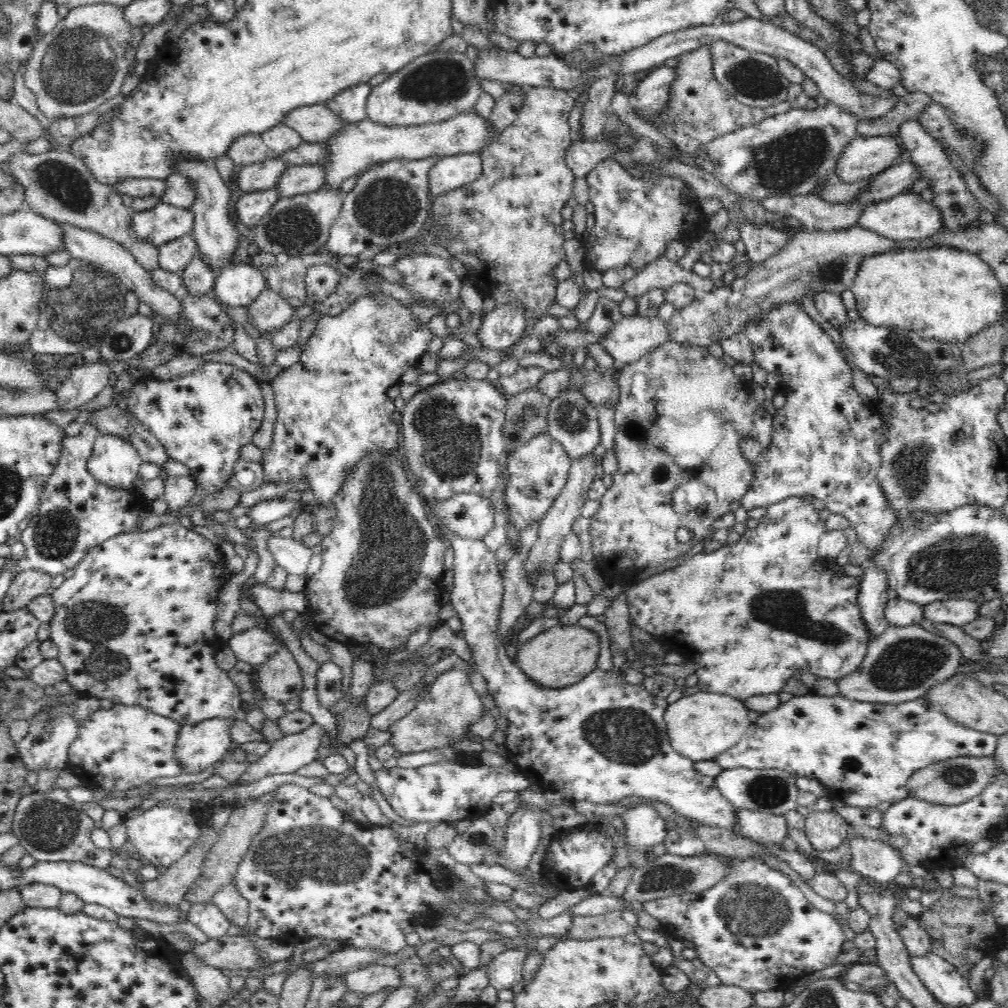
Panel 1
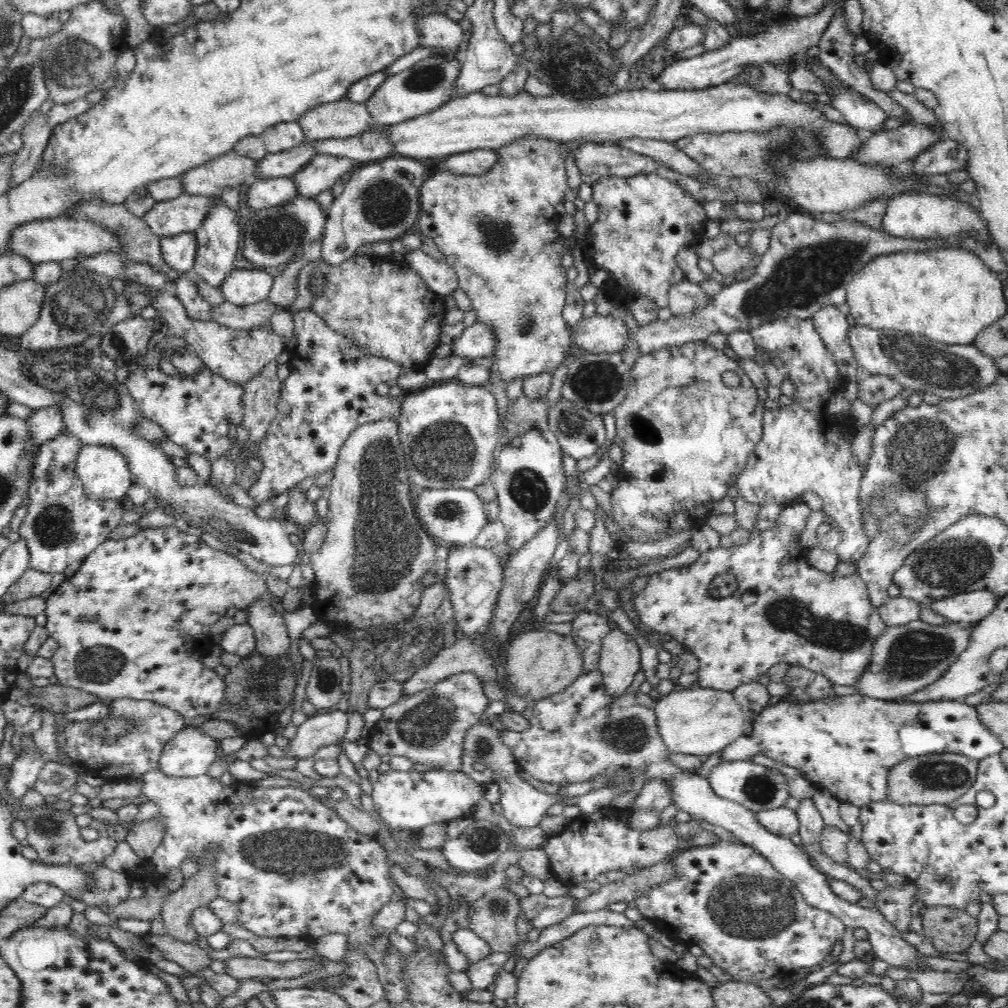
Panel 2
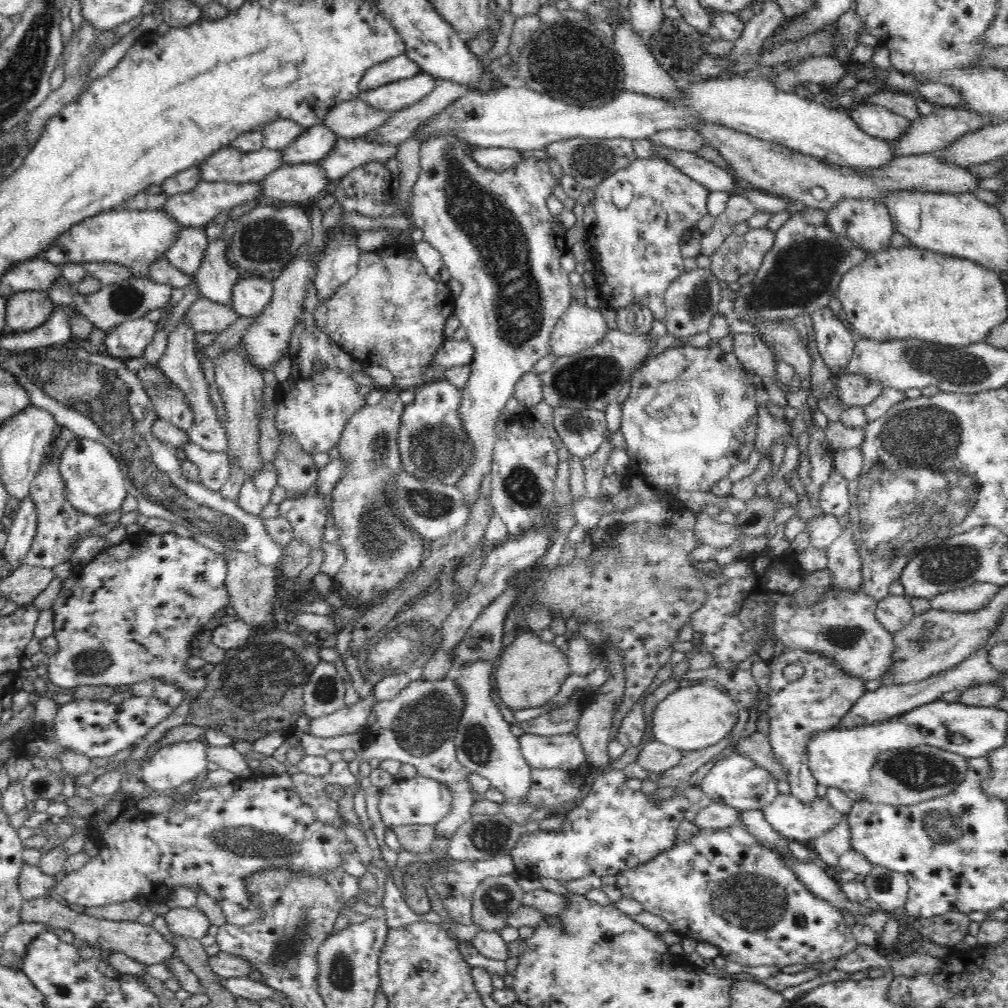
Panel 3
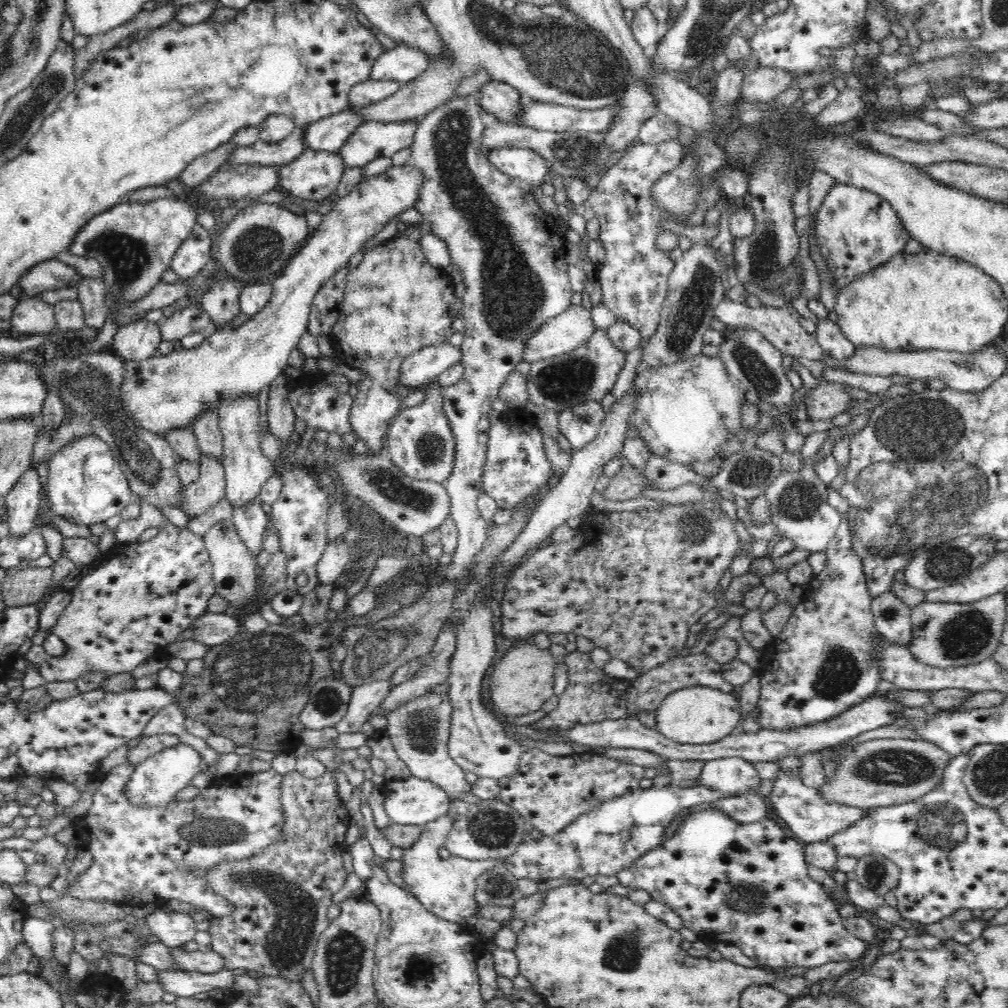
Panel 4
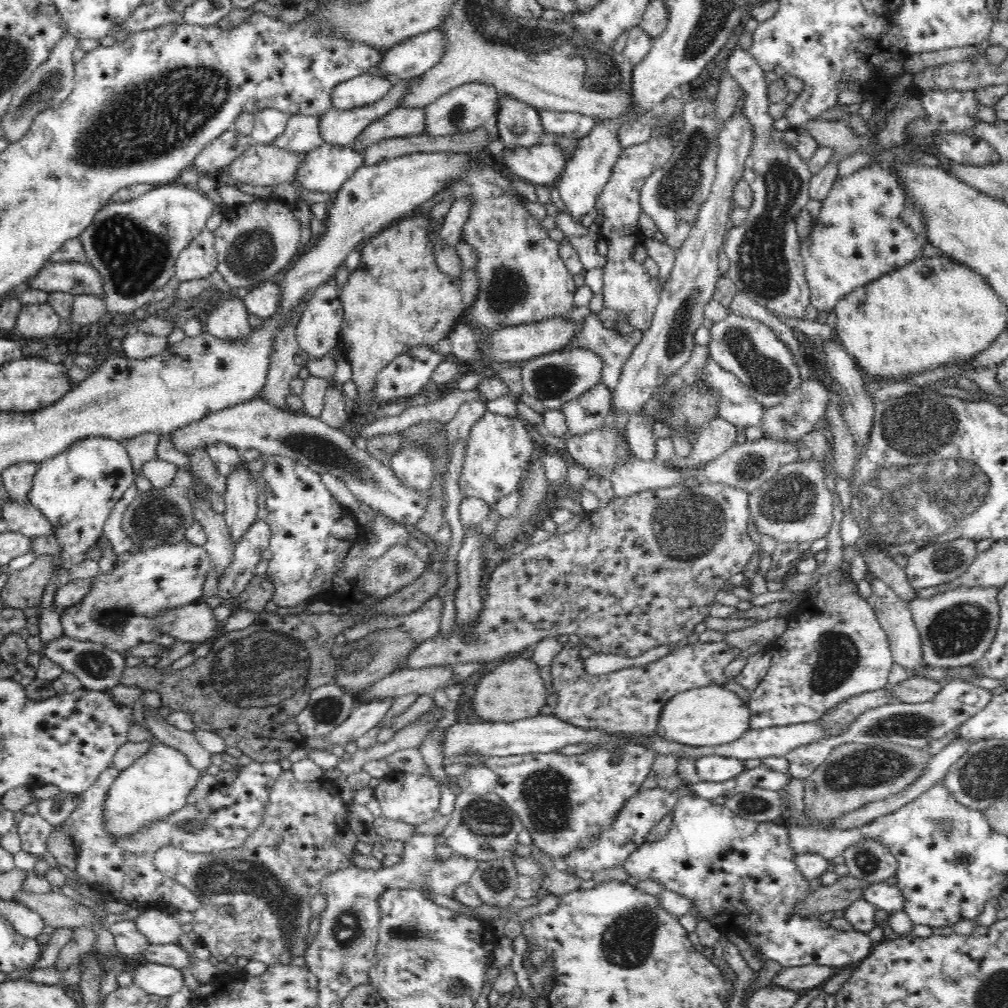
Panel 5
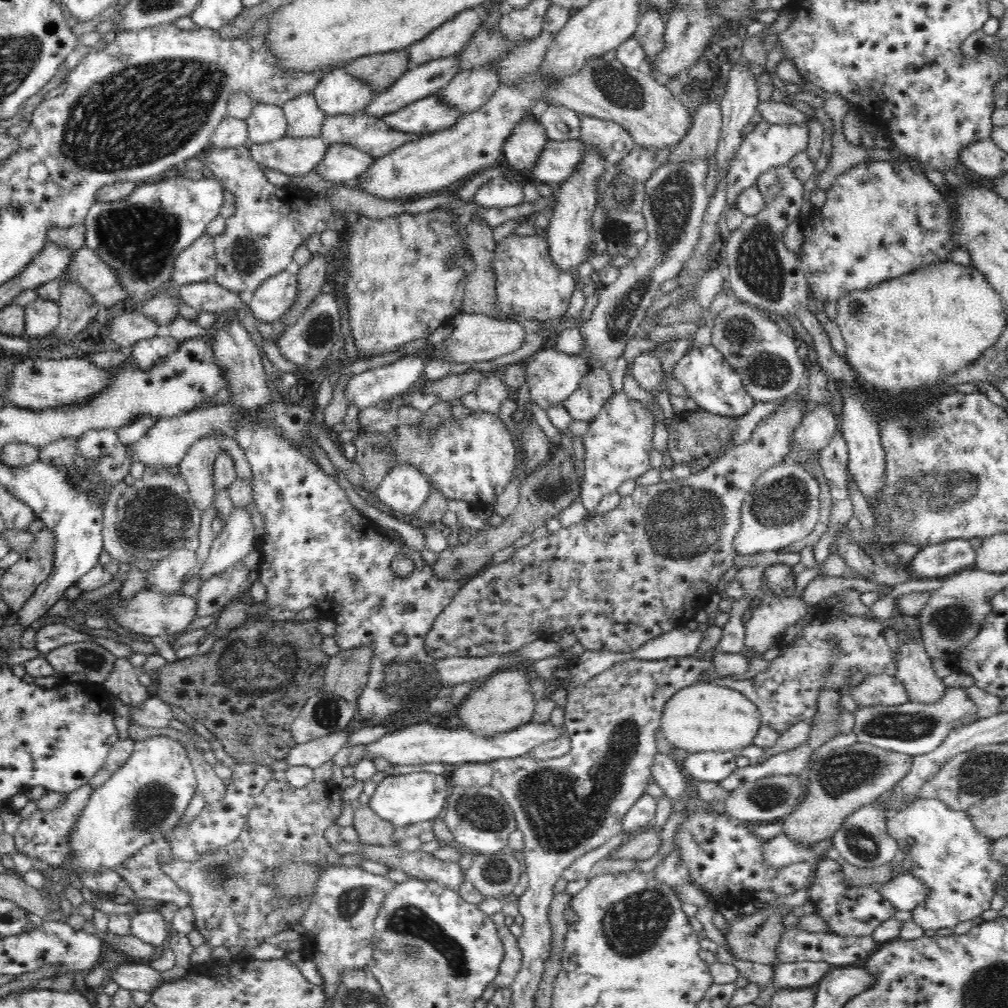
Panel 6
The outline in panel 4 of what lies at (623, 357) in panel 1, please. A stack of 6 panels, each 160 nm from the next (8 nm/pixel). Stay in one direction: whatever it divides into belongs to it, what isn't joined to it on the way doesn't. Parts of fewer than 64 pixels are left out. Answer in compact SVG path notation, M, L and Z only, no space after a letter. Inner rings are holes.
M571 305L563 314L550 318L530 336L524 362L532 364L563 356L584 345L596 331L591 312L582 305Z

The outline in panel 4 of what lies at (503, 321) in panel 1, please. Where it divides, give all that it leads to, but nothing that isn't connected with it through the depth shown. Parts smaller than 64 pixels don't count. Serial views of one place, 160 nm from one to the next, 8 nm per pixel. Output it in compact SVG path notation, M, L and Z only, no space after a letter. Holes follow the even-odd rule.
M449 341L426 346L405 359L401 367L401 383L398 386L423 390L437 384L439 375L454 364L461 363L462 356L460 347L453 346Z

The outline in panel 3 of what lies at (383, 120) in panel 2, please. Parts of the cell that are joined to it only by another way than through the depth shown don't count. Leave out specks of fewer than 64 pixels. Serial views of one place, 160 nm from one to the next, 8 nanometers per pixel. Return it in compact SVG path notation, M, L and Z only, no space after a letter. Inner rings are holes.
M420 71L414 76L359 92L358 98L372 108L394 114L420 102L434 90L438 82L432 75Z

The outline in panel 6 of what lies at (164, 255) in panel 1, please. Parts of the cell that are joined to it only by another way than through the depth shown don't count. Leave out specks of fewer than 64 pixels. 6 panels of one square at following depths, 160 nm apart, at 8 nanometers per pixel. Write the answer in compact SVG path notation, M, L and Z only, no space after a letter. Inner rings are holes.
M208 234L199 237L176 258L174 264L171 279L177 286L206 282L210 276L215 276L218 268L214 238Z

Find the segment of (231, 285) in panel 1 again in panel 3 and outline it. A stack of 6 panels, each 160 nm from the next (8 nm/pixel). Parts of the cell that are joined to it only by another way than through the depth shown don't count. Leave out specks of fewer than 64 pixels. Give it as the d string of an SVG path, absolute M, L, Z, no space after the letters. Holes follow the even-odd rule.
M243 275L234 284L232 307L239 316L260 316L273 298L273 282L263 276Z

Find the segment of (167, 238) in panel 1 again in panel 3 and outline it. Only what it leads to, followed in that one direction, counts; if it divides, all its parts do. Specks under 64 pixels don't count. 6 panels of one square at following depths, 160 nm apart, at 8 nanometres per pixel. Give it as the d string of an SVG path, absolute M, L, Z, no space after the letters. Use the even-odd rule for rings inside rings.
M200 181L190 192L177 194L166 199L161 206L170 219L178 222L183 228L205 227L213 222L221 212L229 210L241 204L245 204L255 198L259 199L261 193L260 182L250 184L234 184L233 182L206 182Z

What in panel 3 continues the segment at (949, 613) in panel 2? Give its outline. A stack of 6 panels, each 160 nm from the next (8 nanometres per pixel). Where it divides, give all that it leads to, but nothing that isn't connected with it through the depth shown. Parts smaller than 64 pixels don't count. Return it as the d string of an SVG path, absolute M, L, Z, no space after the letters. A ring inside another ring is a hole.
M974 582L956 590L942 592L930 598L932 609L950 612L976 612L990 604L990 600L998 594L1000 586L989 582Z

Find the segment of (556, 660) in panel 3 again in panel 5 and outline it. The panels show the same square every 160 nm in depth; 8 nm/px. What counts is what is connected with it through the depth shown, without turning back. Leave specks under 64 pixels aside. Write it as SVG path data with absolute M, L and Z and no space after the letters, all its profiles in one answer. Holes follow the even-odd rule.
M514 658L509 662L500 662L479 681L473 696L474 713L486 722L511 722L540 715L540 710L547 705L548 695L544 679L539 668L531 659Z

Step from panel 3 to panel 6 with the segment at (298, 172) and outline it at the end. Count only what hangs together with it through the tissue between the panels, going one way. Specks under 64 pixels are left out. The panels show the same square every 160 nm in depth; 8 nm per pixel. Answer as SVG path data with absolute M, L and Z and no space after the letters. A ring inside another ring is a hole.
M344 143L328 145L324 158L317 164L315 170L324 180L330 180L340 185L344 182L354 182L376 160L372 155L363 150L354 148Z

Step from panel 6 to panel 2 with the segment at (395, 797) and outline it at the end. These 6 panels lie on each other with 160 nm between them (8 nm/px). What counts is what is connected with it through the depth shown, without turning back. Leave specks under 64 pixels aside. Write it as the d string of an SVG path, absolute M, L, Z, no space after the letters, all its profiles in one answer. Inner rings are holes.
M390 770L380 774L378 782L373 784L371 797L378 814L392 830L414 833L429 824L446 824L448 821L470 817L478 800L485 797L486 790L485 784L478 784L461 771Z

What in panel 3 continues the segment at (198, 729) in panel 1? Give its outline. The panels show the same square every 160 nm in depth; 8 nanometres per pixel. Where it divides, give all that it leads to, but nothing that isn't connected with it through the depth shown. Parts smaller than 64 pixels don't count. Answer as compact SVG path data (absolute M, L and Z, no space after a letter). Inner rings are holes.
M192 740L160 748L140 771L146 790L168 791L173 789L178 791L190 786L200 773L207 770L207 765L209 764L207 746L203 740Z

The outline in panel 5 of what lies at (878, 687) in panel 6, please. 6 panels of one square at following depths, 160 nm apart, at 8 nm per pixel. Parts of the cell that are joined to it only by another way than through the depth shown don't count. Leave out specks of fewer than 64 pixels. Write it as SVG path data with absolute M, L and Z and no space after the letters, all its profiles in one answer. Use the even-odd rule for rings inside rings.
M910 676L897 685L888 683L884 689L890 691L900 702L912 704L932 701L942 688L944 683Z

